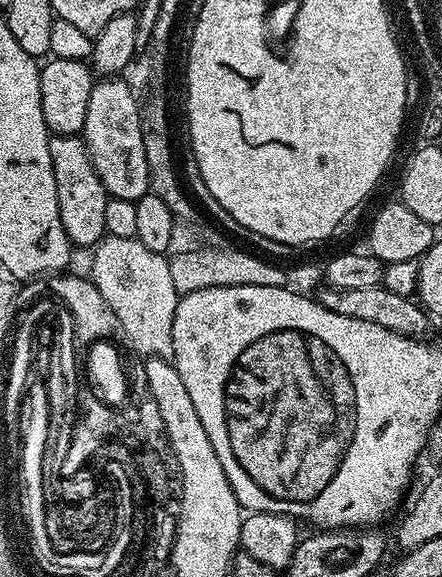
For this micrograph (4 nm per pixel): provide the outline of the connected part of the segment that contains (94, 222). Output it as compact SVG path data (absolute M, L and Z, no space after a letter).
M52 135L49 158L53 162L53 182L57 182L57 210L61 226L76 249L94 249L105 235L105 206L109 197L105 186L101 186L101 178L97 178L97 170L93 170L82 135Z

